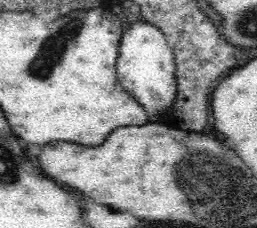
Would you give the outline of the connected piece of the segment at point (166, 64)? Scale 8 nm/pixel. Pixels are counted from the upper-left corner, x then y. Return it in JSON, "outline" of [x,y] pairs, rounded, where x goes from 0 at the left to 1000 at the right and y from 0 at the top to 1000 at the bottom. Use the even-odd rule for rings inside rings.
{"outline":[[[572,92],[490,105],[467,149],[447,298],[467,368],[514,430],[529,430],[529,443],[560,469],[580,535],[623,539],[630,509],[677,456],[677,412],[685,412],[677,241],[638,145]]]}

